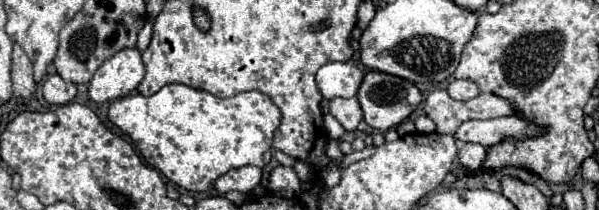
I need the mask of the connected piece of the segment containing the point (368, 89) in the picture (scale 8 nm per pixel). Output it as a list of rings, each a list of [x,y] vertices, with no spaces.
[[[374,70],[374,72],[368,72],[364,76],[362,86],[358,90],[358,100],[362,104],[366,124],[372,126],[372,128],[376,128],[376,130],[380,130],[380,132],[386,132],[390,128],[398,126],[404,118],[408,118],[414,112],[414,108],[422,100],[422,94],[420,94],[420,90],[416,88],[414,82]]]

